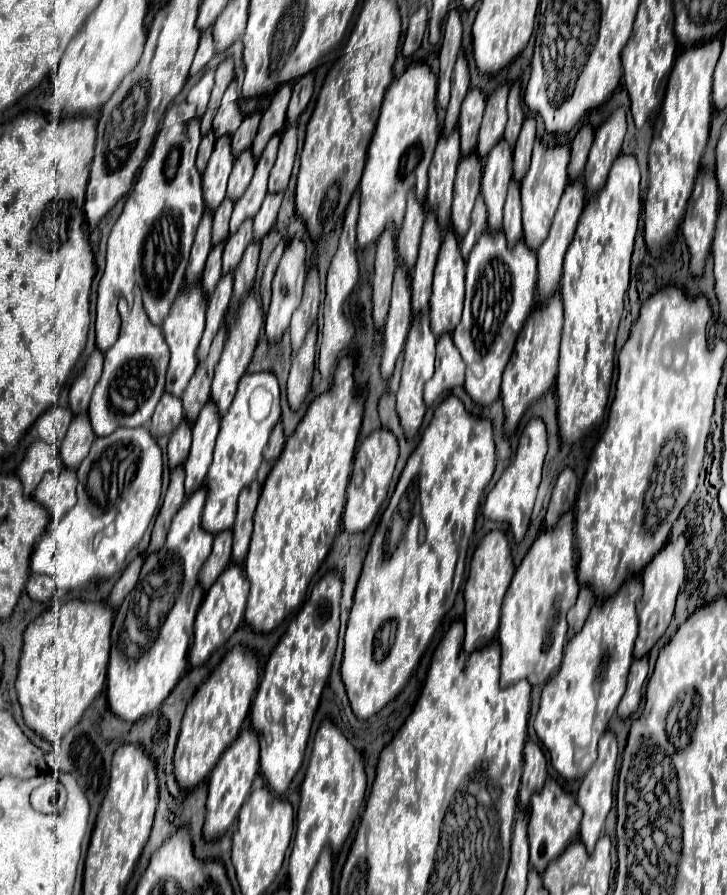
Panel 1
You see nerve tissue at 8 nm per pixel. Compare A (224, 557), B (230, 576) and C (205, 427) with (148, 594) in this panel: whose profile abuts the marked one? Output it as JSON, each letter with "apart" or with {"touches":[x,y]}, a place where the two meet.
{"A":{"touches":[203,564]},"B":{"touches":[192,628]},"C":{"touches":[195,490]}}

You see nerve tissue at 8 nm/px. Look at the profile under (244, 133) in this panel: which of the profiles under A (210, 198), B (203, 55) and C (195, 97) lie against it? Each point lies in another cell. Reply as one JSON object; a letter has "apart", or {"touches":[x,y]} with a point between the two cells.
{"A":{"touches":[231,146]},"B":"apart","C":"apart"}

